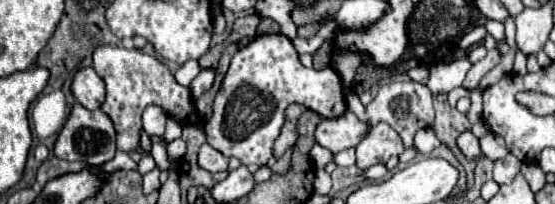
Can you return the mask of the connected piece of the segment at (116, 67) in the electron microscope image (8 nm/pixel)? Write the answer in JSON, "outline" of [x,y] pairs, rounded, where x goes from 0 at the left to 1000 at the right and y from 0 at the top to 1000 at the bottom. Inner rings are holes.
{"outline":[[[178,225],[168,265],[168,333],[193,412],[193,480],[182,539],[189,539],[189,559],[196,559],[207,608],[211,735],[236,745],[247,725],[254,647],[254,549],[268,510],[290,520],[301,559],[315,569],[330,608],[341,608],[355,578],[348,500],[341,500],[341,451],[333,451],[333,431],[319,412],[294,304],[258,265],[254,245],[229,245],[222,225]]]}

